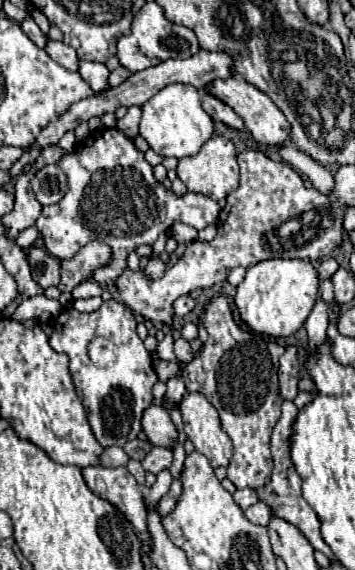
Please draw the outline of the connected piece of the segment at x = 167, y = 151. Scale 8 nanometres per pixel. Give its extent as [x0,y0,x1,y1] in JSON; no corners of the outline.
[140,83,214,157]

